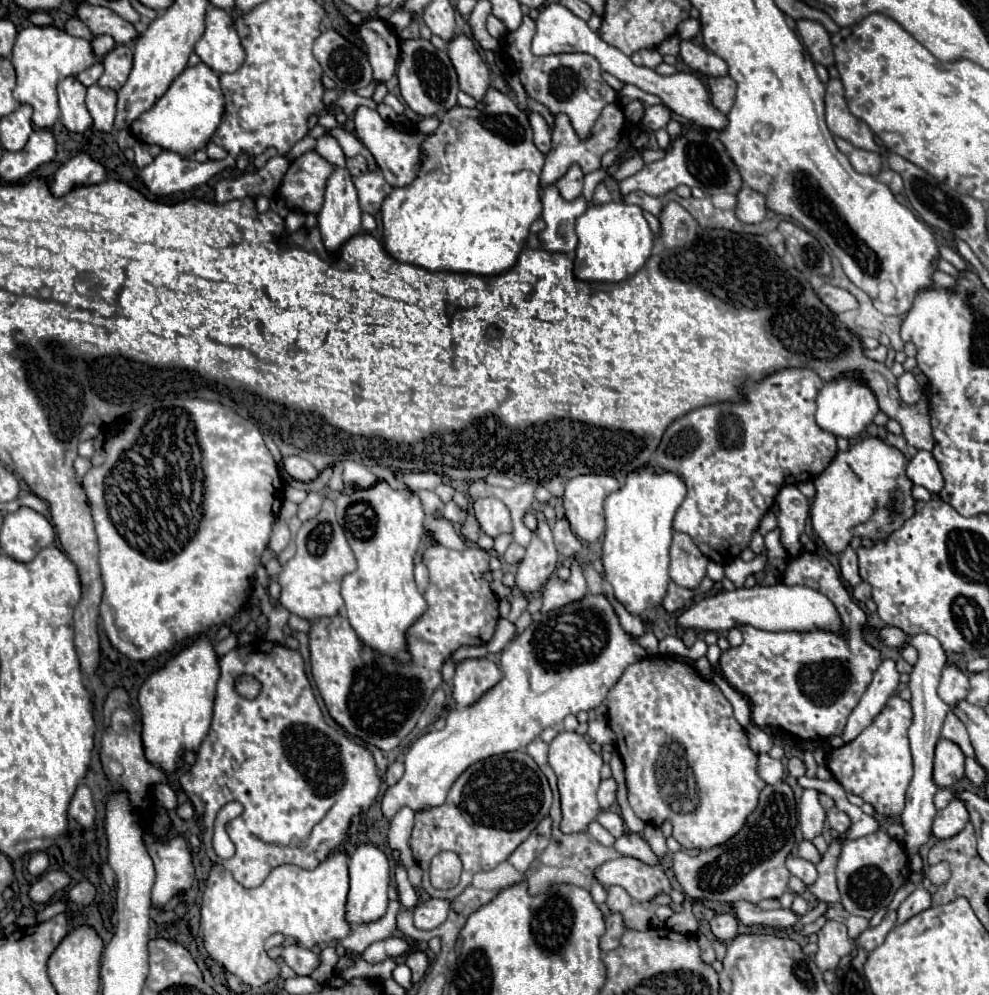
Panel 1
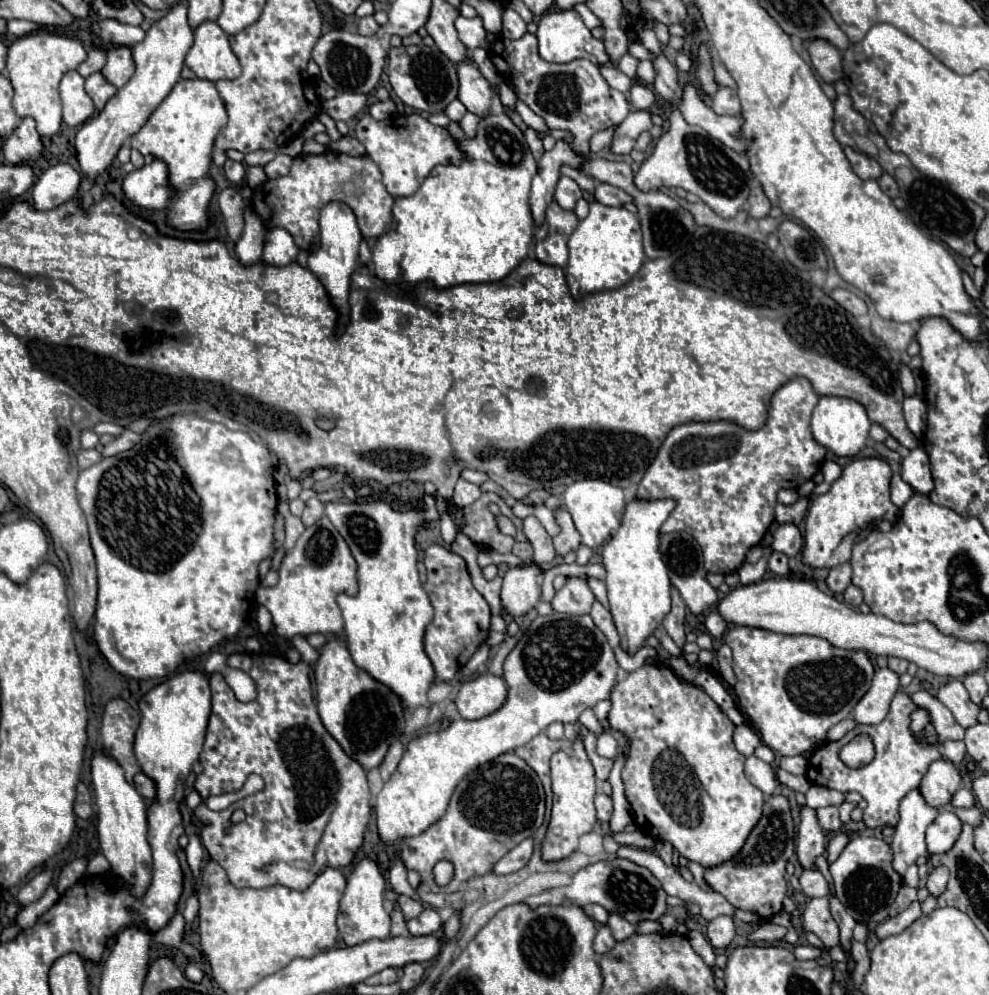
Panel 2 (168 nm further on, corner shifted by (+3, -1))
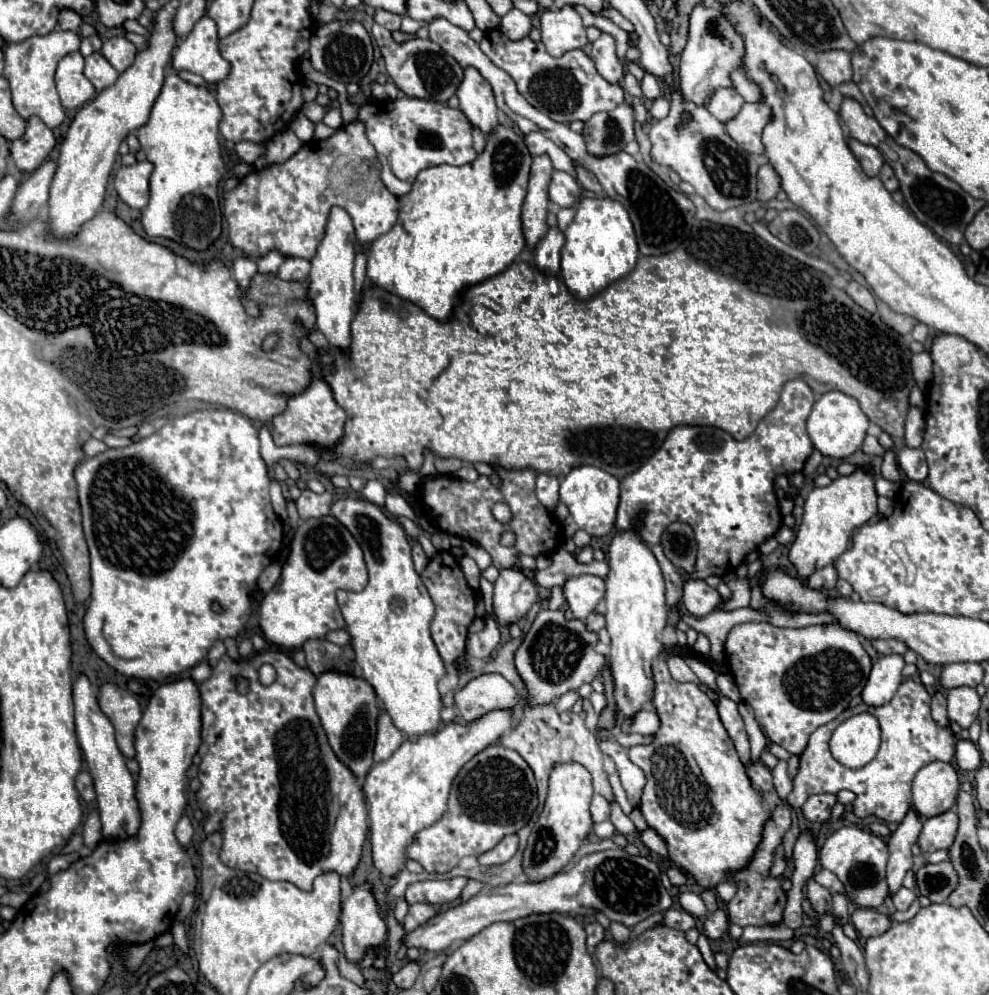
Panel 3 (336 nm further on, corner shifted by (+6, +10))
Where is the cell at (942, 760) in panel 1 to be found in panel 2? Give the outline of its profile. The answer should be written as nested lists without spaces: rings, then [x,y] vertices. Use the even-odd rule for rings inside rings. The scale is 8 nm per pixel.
[[[939,758],[929,766],[927,774],[921,780],[919,790],[927,804],[941,810],[945,804],[949,804],[951,796],[959,786],[961,786],[959,768],[951,760]]]

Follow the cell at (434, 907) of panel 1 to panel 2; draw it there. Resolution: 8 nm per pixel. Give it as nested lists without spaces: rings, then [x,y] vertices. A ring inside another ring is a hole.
[[[425,908],[417,918],[407,922],[407,928],[413,936],[427,936],[427,934],[435,934],[439,932],[443,926],[439,914],[435,908]]]

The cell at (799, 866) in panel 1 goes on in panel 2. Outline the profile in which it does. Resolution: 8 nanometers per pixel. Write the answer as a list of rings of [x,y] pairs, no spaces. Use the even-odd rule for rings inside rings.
[[[811,868],[811,870],[803,870],[799,876],[799,884],[805,896],[815,898],[815,896],[827,896],[829,894],[829,882],[825,880],[825,876]]]

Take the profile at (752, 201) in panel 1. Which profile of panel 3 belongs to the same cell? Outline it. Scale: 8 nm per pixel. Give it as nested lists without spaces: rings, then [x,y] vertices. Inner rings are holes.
[[[770,163],[762,165],[758,171],[758,199],[762,203],[774,199],[780,191],[780,177],[776,175],[774,167]]]

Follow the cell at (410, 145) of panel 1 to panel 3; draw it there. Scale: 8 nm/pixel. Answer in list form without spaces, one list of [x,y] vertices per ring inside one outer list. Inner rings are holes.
[[[398,97],[390,103],[366,103],[358,119],[364,121],[366,133],[382,163],[382,181],[392,195],[402,197],[412,189],[422,169],[436,165],[466,165],[476,159],[472,147],[472,127],[460,109],[450,109],[438,101],[416,97]]]

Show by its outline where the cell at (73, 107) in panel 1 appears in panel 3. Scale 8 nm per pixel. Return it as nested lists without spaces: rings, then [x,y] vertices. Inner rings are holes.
[[[80,51],[66,55],[58,63],[56,87],[66,109],[78,109],[96,95],[96,89],[84,77],[84,57],[80,55]]]

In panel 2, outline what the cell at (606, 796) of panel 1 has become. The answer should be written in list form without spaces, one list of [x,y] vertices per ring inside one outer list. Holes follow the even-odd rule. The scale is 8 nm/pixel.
[[[599,792],[595,796],[595,808],[597,808],[597,818],[601,822],[607,822],[611,818],[611,812],[613,812],[613,804],[611,804],[611,796]]]

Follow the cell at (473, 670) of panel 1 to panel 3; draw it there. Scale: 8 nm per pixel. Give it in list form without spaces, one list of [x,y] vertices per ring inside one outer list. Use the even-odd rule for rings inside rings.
[[[488,673],[472,679],[464,689],[456,691],[454,699],[466,723],[484,717],[488,711],[516,709],[520,705],[514,685],[498,673]]]

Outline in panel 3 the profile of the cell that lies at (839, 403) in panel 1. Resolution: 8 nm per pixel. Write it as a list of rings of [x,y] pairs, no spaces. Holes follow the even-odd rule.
[[[830,391],[830,393],[820,395],[812,407],[812,413],[808,417],[808,437],[814,445],[814,449],[820,451],[824,457],[844,459],[862,447],[868,423],[870,423],[868,417],[862,413],[862,409],[854,397],[850,397],[842,391]]]

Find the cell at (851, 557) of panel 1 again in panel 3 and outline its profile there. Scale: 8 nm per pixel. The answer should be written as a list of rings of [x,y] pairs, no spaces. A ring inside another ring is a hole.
[[[832,565],[824,567],[824,569],[818,569],[814,575],[810,575],[808,579],[808,587],[810,589],[818,589],[818,591],[832,591],[834,585],[838,581],[838,575],[836,575],[836,569]]]

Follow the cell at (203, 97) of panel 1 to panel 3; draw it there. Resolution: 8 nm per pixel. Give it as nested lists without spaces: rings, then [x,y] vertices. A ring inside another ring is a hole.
[[[176,73],[166,75],[150,119],[138,129],[146,159],[154,165],[150,175],[150,201],[142,211],[142,229],[148,237],[164,237],[194,251],[206,251],[222,233],[218,183],[224,161],[218,137],[222,111],[206,87],[182,81]]]

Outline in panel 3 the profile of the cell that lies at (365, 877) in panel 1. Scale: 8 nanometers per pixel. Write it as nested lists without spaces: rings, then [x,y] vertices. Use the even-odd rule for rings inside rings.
[[[358,885],[342,909],[342,943],[350,963],[360,963],[370,949],[386,941],[386,923],[378,913],[370,885]]]

